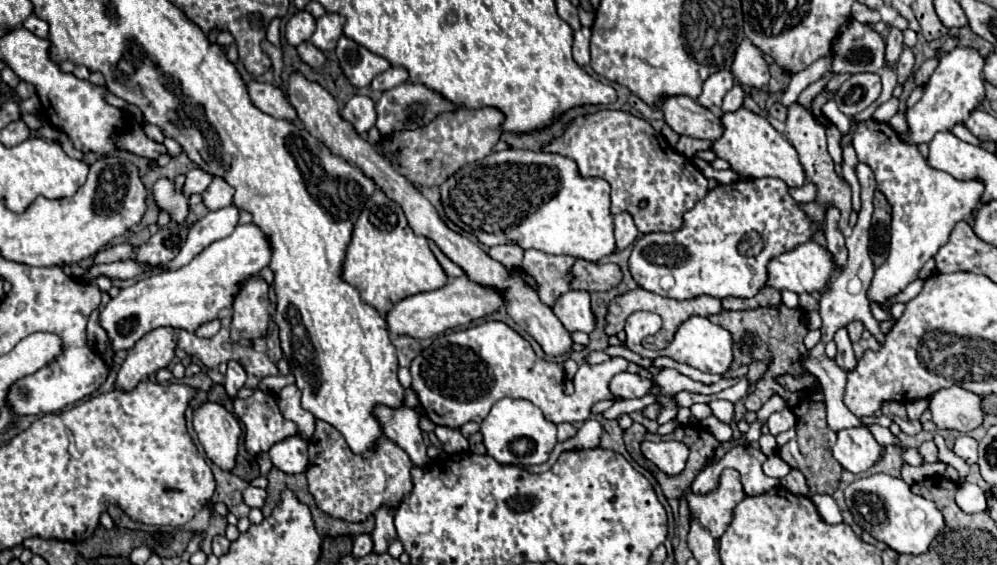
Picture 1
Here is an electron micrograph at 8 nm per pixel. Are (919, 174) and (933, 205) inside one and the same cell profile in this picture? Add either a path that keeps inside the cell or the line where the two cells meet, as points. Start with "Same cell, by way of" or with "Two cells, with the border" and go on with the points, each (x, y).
Same cell, by way of (927, 190)

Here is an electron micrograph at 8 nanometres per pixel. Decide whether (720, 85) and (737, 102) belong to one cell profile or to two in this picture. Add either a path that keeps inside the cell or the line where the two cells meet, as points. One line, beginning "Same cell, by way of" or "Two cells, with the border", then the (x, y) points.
Two cells, with the border (721, 113), (720, 109), (723, 100), (725, 99), (725, 96), (733, 89), (733, 86), (736, 85), (737, 82)

